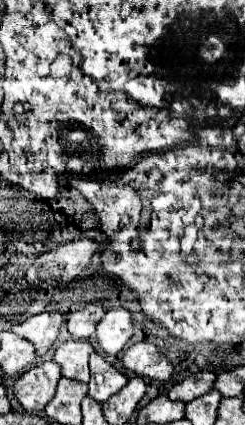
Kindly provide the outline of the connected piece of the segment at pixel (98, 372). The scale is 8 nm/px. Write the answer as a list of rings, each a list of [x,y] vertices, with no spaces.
[[[101,354],[89,356],[89,368],[91,368],[89,396],[97,402],[109,400],[129,382],[129,378],[123,372],[119,372],[115,366],[111,366]]]

